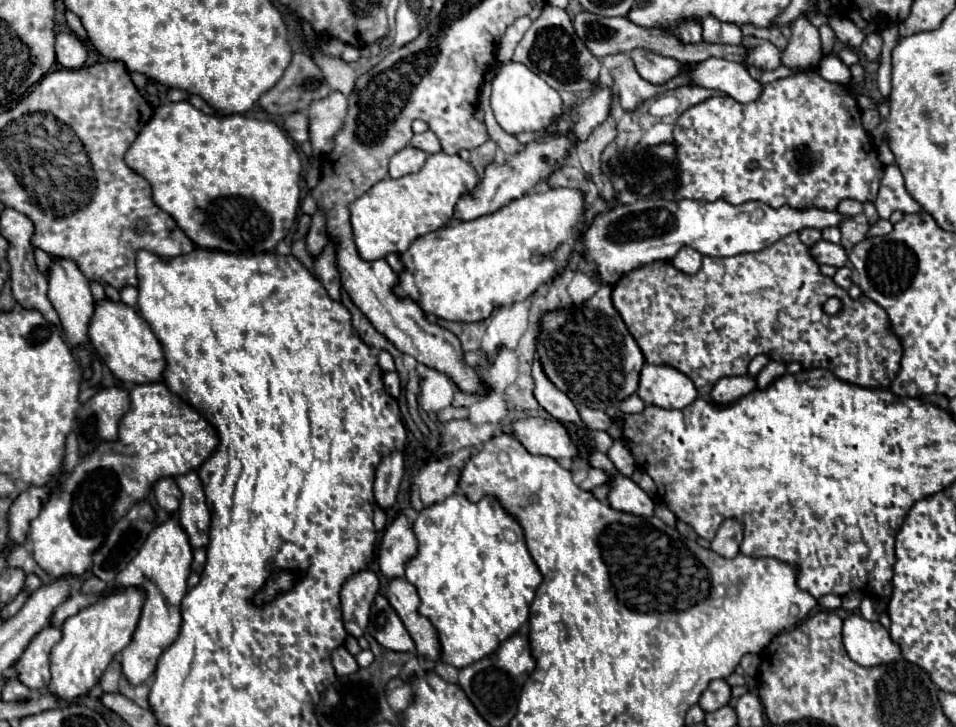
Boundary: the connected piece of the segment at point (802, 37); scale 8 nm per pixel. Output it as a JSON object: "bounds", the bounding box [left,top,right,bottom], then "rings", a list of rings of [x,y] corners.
{"bounds":[782,16,822,68],"rings":[[[798,16],[790,28],[792,38],[782,52],[782,64],[790,68],[816,68],[822,58],[818,28],[812,26],[806,16]]]}

